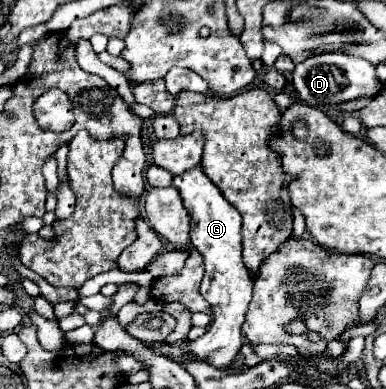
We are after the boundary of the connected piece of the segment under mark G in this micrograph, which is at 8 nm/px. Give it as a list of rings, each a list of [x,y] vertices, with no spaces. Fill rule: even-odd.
[[[201,166],[175,176],[173,186],[179,190],[183,204],[191,216],[191,244],[205,260],[205,276],[201,280],[201,296],[213,308],[213,322],[207,332],[187,346],[193,359],[204,360],[207,364],[227,370],[237,356],[241,340],[241,324],[251,302],[251,274],[241,260],[241,214],[231,202],[219,192],[219,188],[201,172]]]

